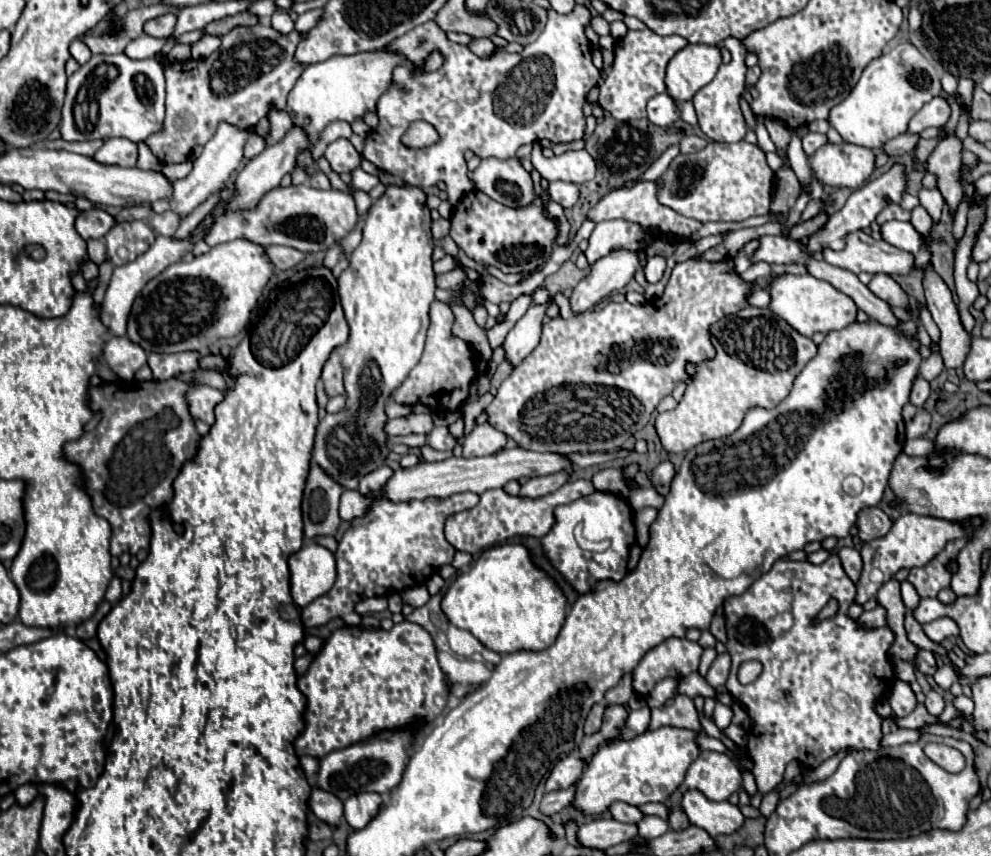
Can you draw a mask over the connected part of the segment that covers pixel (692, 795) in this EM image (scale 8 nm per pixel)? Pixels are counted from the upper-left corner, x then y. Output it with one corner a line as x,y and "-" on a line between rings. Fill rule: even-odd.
697,789
683,793
681,809
691,825
705,829
711,837
737,831
745,819
737,805
731,805
729,801
711,801

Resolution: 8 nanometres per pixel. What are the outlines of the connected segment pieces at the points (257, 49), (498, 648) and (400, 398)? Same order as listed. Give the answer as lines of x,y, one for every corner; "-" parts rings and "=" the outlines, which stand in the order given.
255,25
255,27
235,27
231,33
221,37
221,47
209,55
207,59
199,61
175,61
169,63
165,69
165,81
167,81
167,117
163,123
163,131
157,135
151,135
145,139
153,155
163,163
183,163
189,159
195,145
205,145
213,133
217,131
217,125
221,121
229,125
237,125
239,129
251,129
255,127
265,113
269,113
269,105
273,109
285,109
285,99
289,91
293,89
297,77
305,69
305,65
297,65
293,61
293,53
301,41
301,33
293,31
289,35
277,33
273,27
267,25
=
497,545
485,549
467,573
455,577
443,595
441,609
447,619
469,631
487,649
505,655
513,649
541,651
549,647
565,621
567,601
553,579
537,569
523,545
=
433,301
431,305
431,325
427,331
425,351
421,361
413,367
399,391
393,393
393,399
403,405
423,403
437,411
457,411
469,395
469,385
477,373
477,359
471,347
463,339
453,339
451,333
453,313
449,305

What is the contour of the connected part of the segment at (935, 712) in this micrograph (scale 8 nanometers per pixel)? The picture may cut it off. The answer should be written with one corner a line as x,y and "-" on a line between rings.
929,691
927,693
927,697
925,697
925,709
929,711
929,715
933,715
933,717
939,717
941,713
943,713
943,707
945,707
945,701
943,701
943,697
939,695
939,693
935,693
935,691

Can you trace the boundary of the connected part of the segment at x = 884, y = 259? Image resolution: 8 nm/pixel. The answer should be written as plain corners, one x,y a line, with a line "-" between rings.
863,231
849,233
843,251
823,249
821,253
827,263
853,271
855,275
859,275
861,271
905,275
913,269
913,257
909,253
885,241
877,241

